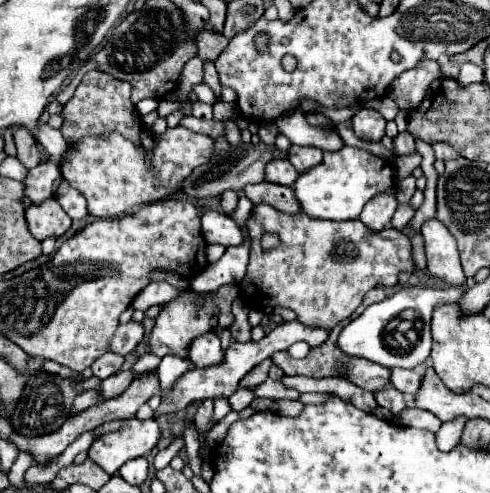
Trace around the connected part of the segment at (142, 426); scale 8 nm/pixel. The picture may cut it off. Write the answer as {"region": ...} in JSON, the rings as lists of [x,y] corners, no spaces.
{"region":[[[125,419],[119,431],[105,433],[91,443],[89,459],[105,473],[113,475],[125,461],[147,455],[157,445],[157,441],[159,427],[155,421]]]}

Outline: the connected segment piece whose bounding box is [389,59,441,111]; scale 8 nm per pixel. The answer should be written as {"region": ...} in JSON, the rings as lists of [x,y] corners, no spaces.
{"region":[[[423,59],[417,63],[417,67],[405,71],[391,83],[389,97],[395,99],[401,111],[409,111],[411,107],[417,107],[421,103],[429,85],[439,77],[441,77],[439,63],[433,59]]]}

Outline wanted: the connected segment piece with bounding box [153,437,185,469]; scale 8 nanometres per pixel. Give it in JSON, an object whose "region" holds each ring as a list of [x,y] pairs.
{"region":[[[179,437],[179,439],[175,439],[167,449],[161,449],[157,455],[155,455],[153,466],[155,469],[163,469],[163,467],[167,467],[169,465],[169,461],[179,453],[179,449],[183,447],[185,443],[183,443],[183,439]]]}

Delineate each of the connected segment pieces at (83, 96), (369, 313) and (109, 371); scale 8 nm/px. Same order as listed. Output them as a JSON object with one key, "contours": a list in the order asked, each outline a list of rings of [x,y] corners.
{"contours":[[[[89,71],[75,95],[67,101],[67,105],[63,105],[61,117],[63,117],[63,127],[61,133],[69,143],[79,143],[83,137],[87,135],[111,135],[111,133],[119,133],[125,139],[129,139],[133,145],[141,145],[141,133],[143,133],[143,125],[141,125],[141,115],[135,109],[135,105],[129,99],[131,93],[131,85],[123,83],[107,73],[101,71]]],[[[401,287],[395,295],[369,305],[357,319],[347,323],[339,333],[339,347],[345,355],[363,357],[383,367],[413,369],[427,361],[431,353],[431,313],[437,303],[459,301],[465,287]]],[[[109,351],[109,353],[101,355],[99,359],[95,359],[95,363],[91,365],[93,375],[99,377],[99,379],[107,379],[109,375],[115,375],[115,373],[121,369],[123,361],[125,361],[123,355],[119,355],[119,353],[111,353],[111,351]]]]}

